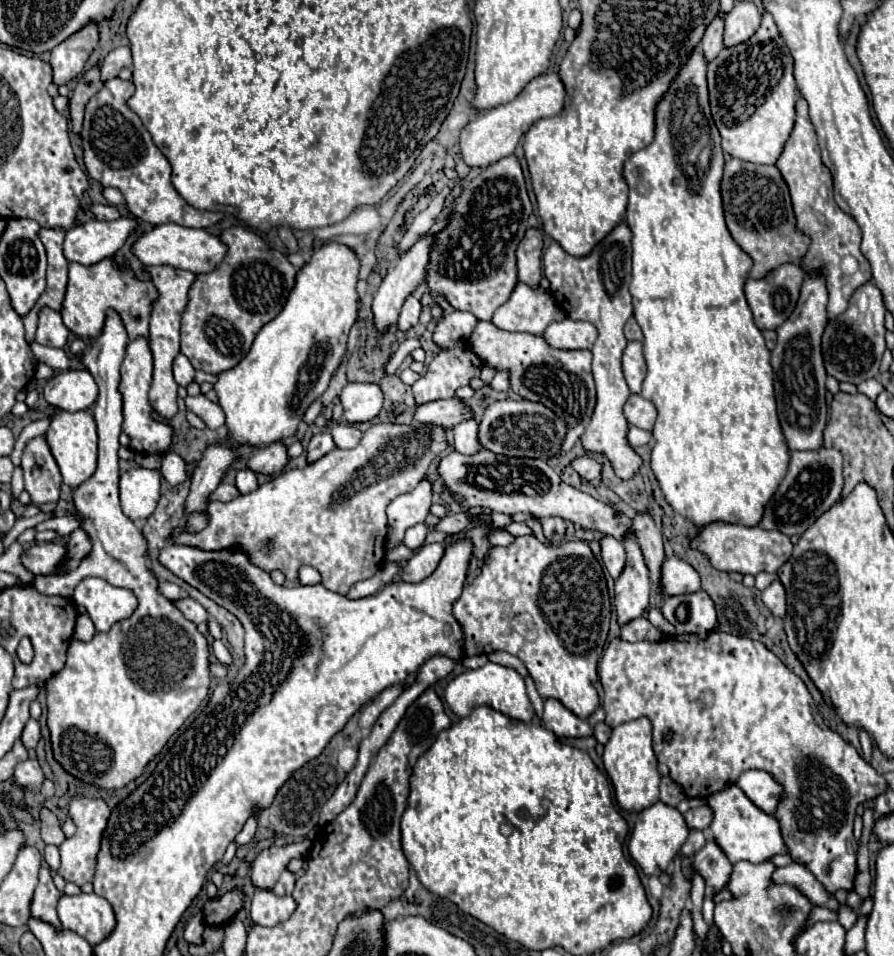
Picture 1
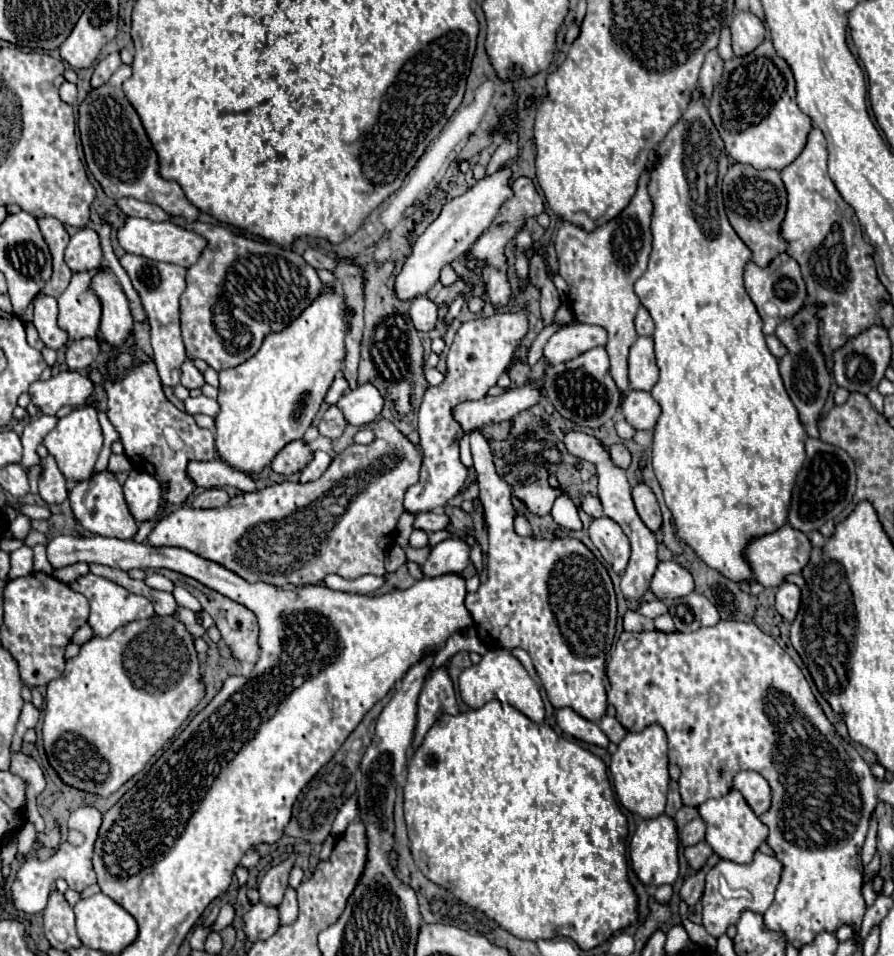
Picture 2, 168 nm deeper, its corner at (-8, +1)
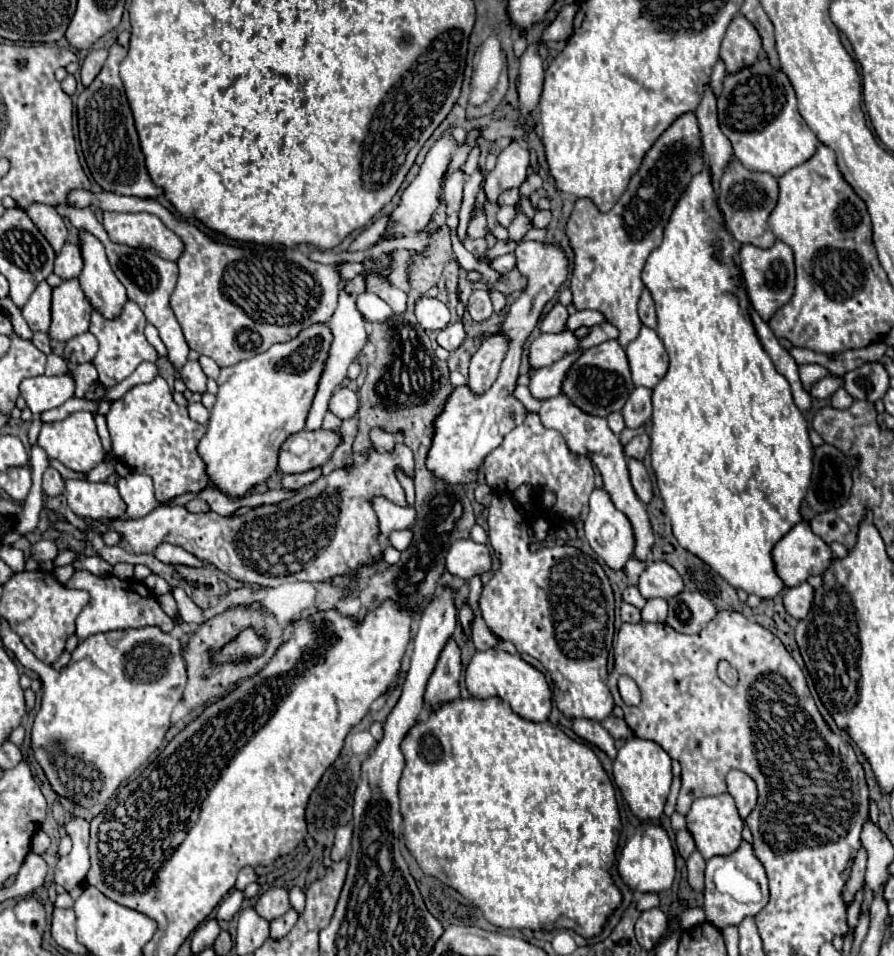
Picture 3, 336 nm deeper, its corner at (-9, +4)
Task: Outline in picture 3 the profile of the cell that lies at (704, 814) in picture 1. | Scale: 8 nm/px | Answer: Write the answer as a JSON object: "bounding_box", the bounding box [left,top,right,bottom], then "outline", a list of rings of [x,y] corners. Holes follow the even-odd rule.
{"bounding_box":[675,830,695,860],"outline":[[[679,830],[675,836],[675,844],[677,844],[677,852],[687,860],[689,854],[695,850],[695,842],[693,836],[687,830]]]}

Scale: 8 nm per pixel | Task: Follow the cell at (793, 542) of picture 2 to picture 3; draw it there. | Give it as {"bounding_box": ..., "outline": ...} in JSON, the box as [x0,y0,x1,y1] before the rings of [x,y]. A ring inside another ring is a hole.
{"bounding_box":[773,522,833,588],"outline":[[[801,522],[775,544],[773,560],[777,574],[791,588],[803,584],[809,576],[823,574],[833,562],[833,550],[811,532],[807,522]]]}

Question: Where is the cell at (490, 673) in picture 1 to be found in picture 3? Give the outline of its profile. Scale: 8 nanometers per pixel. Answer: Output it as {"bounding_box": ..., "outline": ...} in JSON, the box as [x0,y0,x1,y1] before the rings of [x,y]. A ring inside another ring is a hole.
{"bounding_box":[465,648,551,722],"outline":[[[495,648],[475,652],[475,656],[471,658],[471,662],[467,666],[465,682],[467,682],[471,696],[475,696],[475,698],[499,696],[501,700],[509,702],[511,710],[525,720],[545,722],[549,718],[551,690],[545,680],[545,674],[539,672],[537,668],[533,668],[531,664],[527,664],[519,654],[509,654],[509,652],[495,650]]]}

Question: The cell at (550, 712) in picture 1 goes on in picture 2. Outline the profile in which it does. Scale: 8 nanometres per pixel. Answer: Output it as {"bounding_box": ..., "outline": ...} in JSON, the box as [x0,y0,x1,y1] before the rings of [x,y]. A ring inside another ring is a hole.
{"bounding_box":[556,707,608,747],"outline":[[[562,707],[556,711],[556,725],[562,729],[562,733],[576,737],[578,741],[594,743],[600,747],[608,747],[608,737],[602,733],[602,729],[584,717],[580,717],[576,711],[570,707]]]}

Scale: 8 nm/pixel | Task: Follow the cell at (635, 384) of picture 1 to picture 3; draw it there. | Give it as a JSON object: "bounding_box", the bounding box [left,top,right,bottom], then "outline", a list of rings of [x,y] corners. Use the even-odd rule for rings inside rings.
{"bounding_box":[625,326,669,388],"outline":[[[643,326],[639,336],[625,348],[635,386],[653,388],[669,366],[669,358],[657,332]]]}

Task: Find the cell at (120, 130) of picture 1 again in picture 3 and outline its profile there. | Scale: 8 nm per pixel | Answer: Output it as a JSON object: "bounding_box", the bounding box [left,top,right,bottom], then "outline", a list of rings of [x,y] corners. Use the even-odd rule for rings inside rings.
{"bounding_box":[79,42,163,198],"outline":[[[115,42],[109,48],[109,58],[97,78],[79,94],[79,142],[91,176],[103,190],[123,196],[155,198],[163,192],[151,182],[145,170],[145,158],[139,146],[139,136],[133,126],[133,114],[123,90],[123,82],[119,78],[119,64],[125,56],[127,48]]]}

